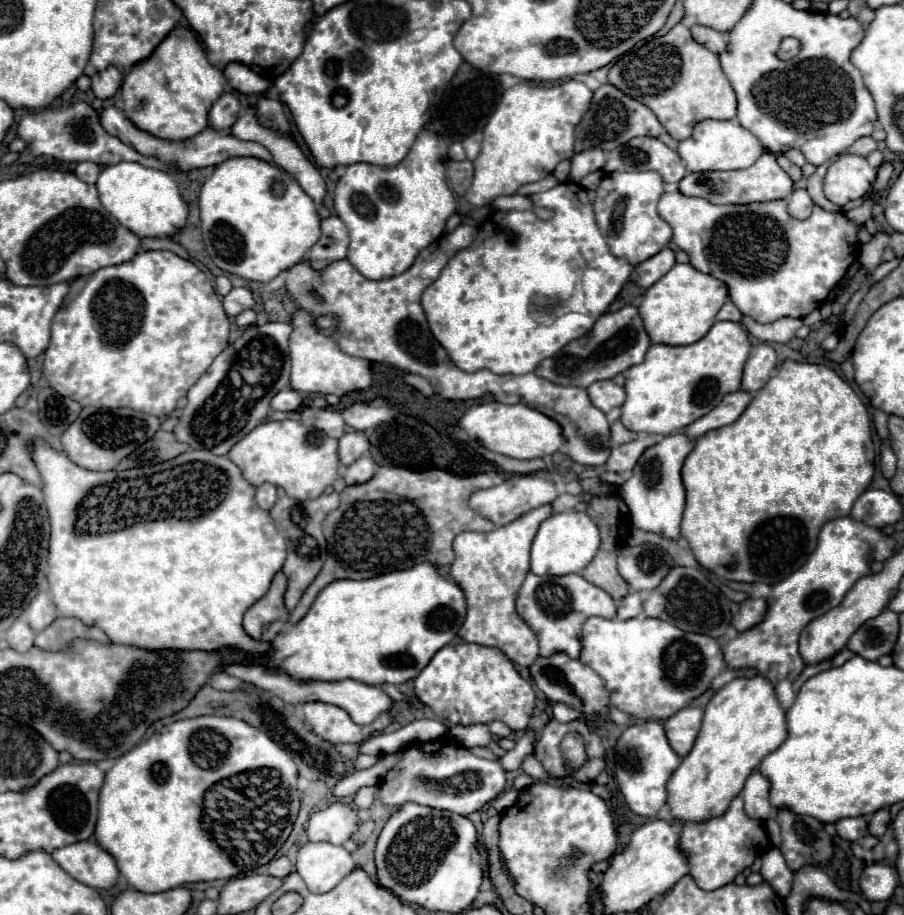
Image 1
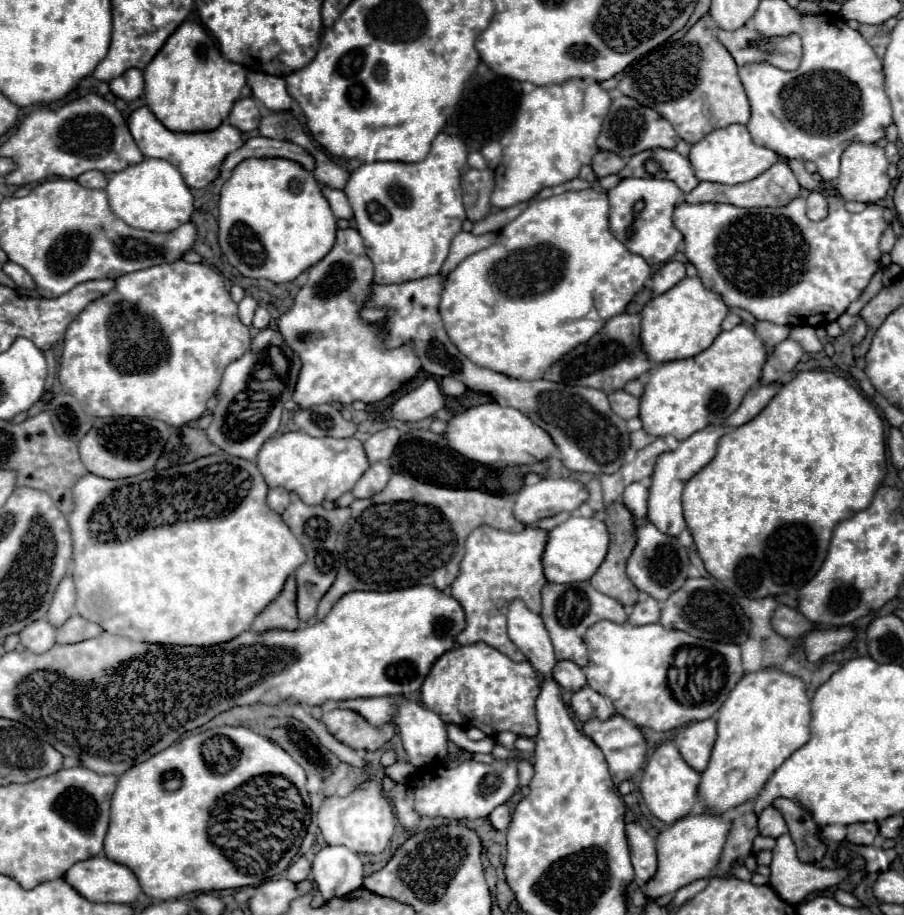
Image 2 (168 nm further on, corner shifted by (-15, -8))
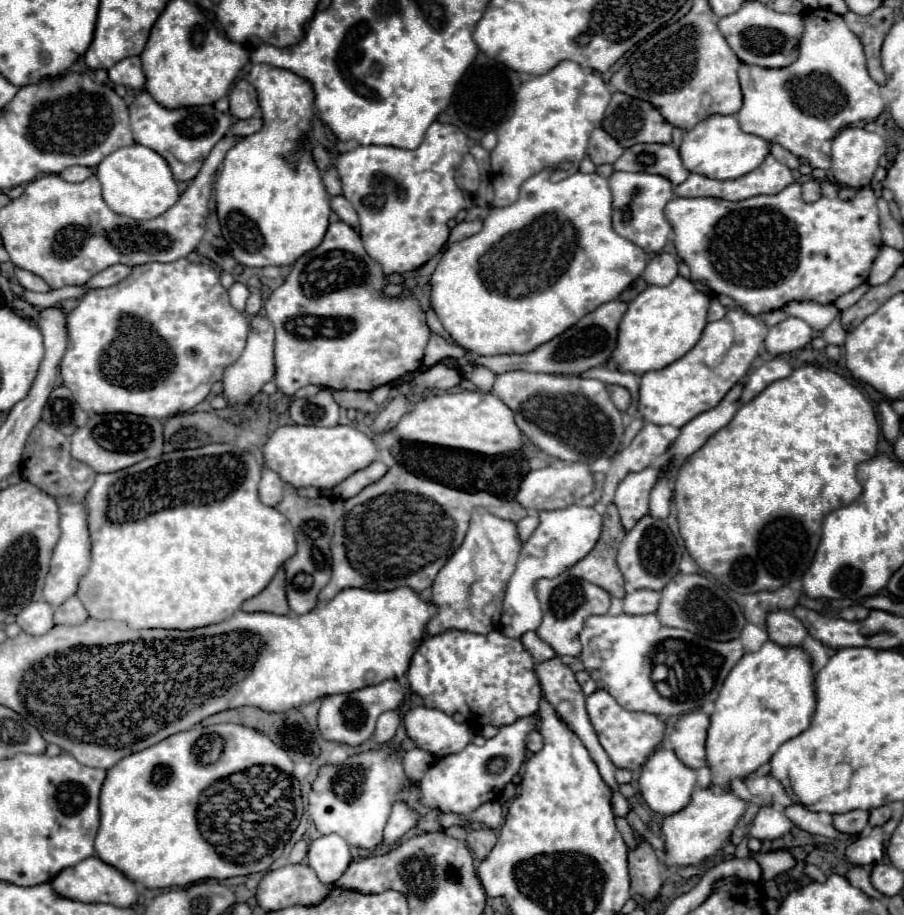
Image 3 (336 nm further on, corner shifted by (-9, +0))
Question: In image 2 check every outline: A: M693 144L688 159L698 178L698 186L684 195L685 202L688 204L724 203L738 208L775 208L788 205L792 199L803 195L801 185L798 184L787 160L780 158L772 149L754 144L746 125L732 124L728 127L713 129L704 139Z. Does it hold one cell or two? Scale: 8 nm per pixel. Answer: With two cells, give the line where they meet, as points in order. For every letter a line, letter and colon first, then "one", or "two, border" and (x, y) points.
A: two, border (781, 159), (778, 159), (757, 176), (736, 184), (707, 180), (698, 182)

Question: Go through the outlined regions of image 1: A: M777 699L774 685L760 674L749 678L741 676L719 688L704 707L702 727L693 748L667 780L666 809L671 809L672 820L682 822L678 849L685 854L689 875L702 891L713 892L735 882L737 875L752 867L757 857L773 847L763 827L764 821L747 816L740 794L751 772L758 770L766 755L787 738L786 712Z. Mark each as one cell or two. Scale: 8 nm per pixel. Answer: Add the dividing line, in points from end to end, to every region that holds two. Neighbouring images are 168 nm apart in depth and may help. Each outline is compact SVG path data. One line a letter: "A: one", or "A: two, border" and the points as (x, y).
A: two, border (739, 796), (735, 796), (724, 813), (719, 816), (701, 822), (687, 821), (682, 824)

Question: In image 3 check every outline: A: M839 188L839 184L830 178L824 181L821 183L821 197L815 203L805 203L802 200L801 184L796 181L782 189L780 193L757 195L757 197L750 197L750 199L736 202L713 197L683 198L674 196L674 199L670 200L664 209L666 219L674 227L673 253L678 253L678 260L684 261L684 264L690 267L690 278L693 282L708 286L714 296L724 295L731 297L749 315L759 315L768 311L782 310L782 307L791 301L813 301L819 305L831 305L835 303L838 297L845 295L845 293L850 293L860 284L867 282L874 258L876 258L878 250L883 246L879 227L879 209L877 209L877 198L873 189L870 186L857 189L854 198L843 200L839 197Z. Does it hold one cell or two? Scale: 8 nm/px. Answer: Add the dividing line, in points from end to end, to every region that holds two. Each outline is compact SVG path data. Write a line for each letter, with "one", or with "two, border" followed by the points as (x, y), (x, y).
A: one

